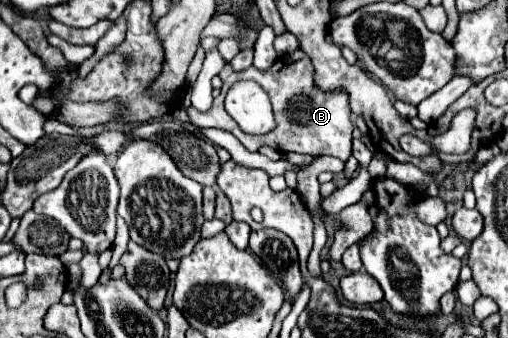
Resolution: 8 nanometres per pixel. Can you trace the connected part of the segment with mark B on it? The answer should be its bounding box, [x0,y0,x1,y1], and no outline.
[187,49,353,161]

